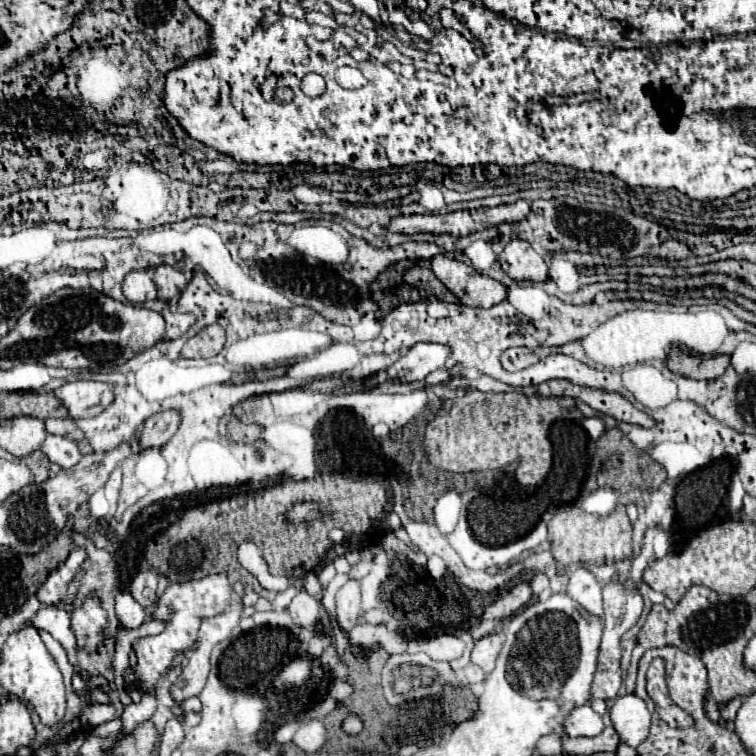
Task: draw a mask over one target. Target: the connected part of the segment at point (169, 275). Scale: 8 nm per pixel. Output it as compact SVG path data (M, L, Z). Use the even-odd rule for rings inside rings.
M160 265L154 269L154 283L158 289L158 299L164 301L176 301L186 287L184 275L170 265Z

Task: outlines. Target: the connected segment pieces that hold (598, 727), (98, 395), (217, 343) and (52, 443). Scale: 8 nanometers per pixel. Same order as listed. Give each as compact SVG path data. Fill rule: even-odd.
M586 703L570 713L564 721L564 731L570 737L594 737L604 729L602 717Z
M92 379L70 381L54 393L68 407L72 419L96 417L98 413L102 413L102 409L114 403L114 385Z
M208 325L182 347L182 357L214 357L224 347L224 329L220 325Z
M52 433L46 435L46 441L42 443L42 451L46 453L46 457L52 463L60 465L62 469L70 469L82 459L82 453L78 451L76 441L66 439L66 437L58 437Z

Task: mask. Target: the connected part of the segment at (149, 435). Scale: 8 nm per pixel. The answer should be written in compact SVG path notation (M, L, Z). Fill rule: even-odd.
M166 409L150 419L146 419L142 435L140 435L140 445L142 447L162 447L176 431L180 425L180 413L176 409Z

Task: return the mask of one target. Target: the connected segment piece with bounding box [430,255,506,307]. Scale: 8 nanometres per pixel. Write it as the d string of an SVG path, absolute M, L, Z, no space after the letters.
M436 255L430 259L432 271L434 275L458 297L458 301L462 305L472 305L472 307L492 307L500 301L506 299L506 287L502 283L498 283L496 279L490 279L484 273L478 273L474 267L458 261L458 259L450 259L446 255Z

